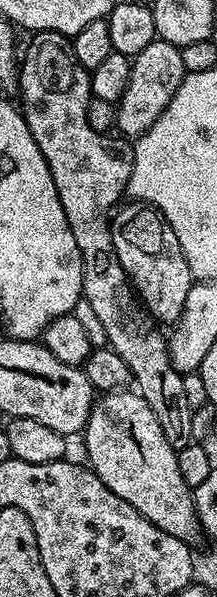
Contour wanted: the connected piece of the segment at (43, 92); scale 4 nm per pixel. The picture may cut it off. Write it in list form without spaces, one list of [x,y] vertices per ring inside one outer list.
[[[37,32],[31,39],[32,41],[29,42],[28,49],[25,52],[23,49],[22,59],[20,60],[20,91],[18,93],[18,100],[22,105],[26,126],[30,126],[30,134],[34,134],[34,142],[38,142],[38,150],[42,150],[42,158],[46,158],[46,166],[50,166],[50,178],[54,178],[54,190],[58,190],[58,202],[62,202],[62,210],[66,210],[66,222],[70,222],[70,230],[74,233],[74,242],[78,242],[78,254],[82,254],[82,290],[84,291],[82,298],[86,302],[90,302],[90,306],[94,310],[94,315],[98,318],[98,322],[102,322],[102,330],[104,331],[104,339],[107,347],[113,348],[118,354],[118,358],[122,358],[122,362],[126,362],[126,366],[130,370],[132,380],[134,381],[135,391],[139,392],[141,398],[148,403],[150,410],[154,410],[154,418],[158,418],[158,422],[162,426],[162,434],[166,434],[166,442],[170,442],[170,446],[177,450],[189,447],[193,443],[192,412],[188,409],[188,388],[184,385],[185,377],[173,366],[170,344],[166,339],[165,333],[163,336],[159,332],[161,329],[158,327],[157,321],[152,319],[147,308],[141,304],[140,297],[136,295],[131,282],[128,281],[126,270],[122,270],[122,266],[118,262],[118,254],[114,250],[110,217],[113,215],[117,205],[121,203],[120,195],[123,197],[128,190],[130,174],[132,173],[132,154],[129,145],[124,145],[123,142],[125,143],[125,141],[123,139],[120,139],[121,141],[115,140],[112,134],[95,132],[90,128],[90,124],[87,121],[87,106],[93,98],[92,78],[89,69],[84,68],[78,62],[78,58],[74,58],[71,39],[57,32]]]

